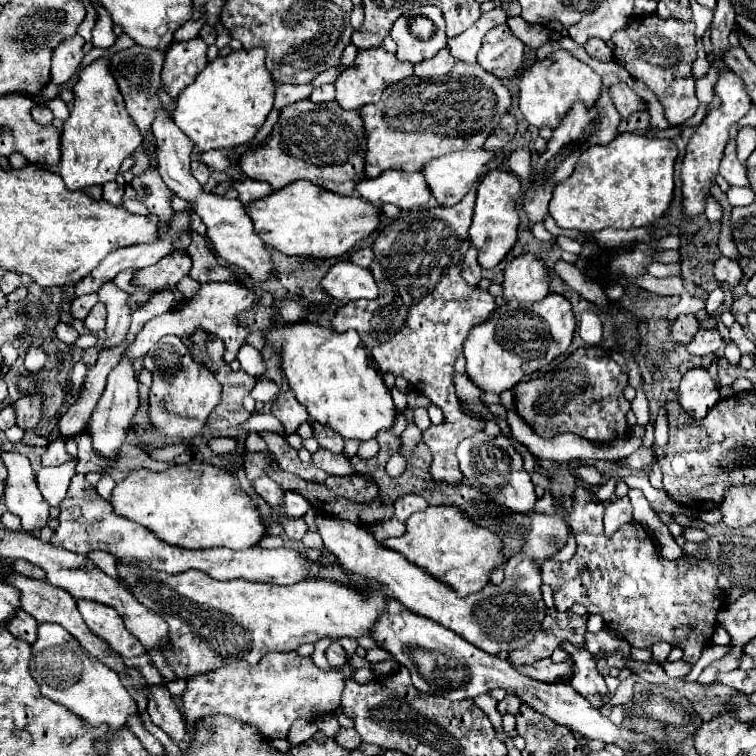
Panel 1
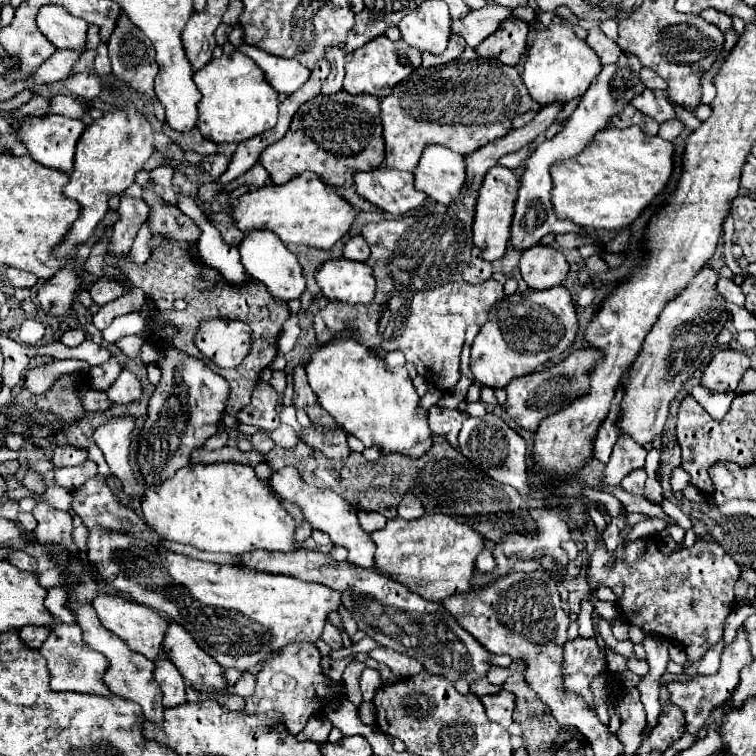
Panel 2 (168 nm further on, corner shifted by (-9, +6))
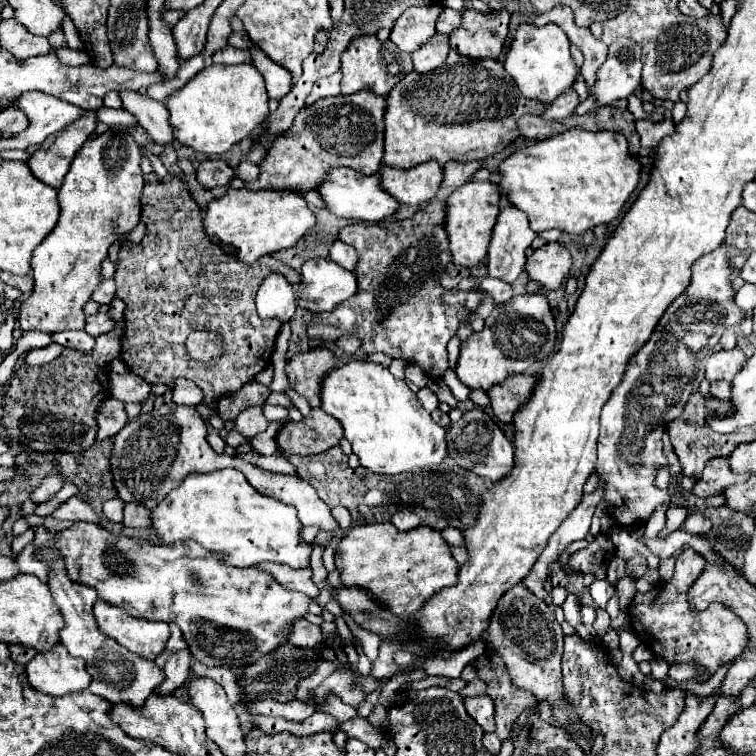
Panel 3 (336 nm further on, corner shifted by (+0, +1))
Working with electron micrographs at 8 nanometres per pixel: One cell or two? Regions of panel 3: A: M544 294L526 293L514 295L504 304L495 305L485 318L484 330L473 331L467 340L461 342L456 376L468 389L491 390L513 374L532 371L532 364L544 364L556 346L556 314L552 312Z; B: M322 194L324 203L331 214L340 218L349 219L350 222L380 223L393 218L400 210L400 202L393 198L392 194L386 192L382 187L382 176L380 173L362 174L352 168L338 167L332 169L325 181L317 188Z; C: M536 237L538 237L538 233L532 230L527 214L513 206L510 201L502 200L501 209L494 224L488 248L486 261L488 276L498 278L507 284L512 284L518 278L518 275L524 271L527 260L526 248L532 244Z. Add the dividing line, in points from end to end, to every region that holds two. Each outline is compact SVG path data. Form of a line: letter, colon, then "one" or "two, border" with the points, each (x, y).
A: one
B: one
C: one

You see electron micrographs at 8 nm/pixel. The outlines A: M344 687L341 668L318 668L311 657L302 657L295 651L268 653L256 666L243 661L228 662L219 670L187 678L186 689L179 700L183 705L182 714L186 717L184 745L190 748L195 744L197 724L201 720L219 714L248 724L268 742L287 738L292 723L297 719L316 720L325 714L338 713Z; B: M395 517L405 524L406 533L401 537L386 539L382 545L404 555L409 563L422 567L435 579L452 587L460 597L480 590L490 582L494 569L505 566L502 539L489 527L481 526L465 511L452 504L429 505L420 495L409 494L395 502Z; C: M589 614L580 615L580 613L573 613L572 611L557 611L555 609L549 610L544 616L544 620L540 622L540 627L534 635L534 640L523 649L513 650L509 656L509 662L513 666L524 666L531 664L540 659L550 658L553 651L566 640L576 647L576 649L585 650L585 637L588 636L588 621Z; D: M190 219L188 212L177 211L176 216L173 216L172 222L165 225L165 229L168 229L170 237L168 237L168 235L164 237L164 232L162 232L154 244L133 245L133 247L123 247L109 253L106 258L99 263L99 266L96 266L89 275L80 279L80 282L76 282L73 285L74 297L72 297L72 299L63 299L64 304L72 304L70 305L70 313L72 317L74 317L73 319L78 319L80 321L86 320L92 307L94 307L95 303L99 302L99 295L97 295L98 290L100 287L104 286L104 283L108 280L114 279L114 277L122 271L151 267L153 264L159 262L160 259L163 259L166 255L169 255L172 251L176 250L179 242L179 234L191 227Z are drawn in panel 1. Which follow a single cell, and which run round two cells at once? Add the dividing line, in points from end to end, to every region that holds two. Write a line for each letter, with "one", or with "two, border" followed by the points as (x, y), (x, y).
A: one
B: two, border (430, 505), (423, 511), (413, 513), (407, 519), (406, 524)
C: one
D: two, border (97, 293), (91, 292), (77, 296), (72, 303)

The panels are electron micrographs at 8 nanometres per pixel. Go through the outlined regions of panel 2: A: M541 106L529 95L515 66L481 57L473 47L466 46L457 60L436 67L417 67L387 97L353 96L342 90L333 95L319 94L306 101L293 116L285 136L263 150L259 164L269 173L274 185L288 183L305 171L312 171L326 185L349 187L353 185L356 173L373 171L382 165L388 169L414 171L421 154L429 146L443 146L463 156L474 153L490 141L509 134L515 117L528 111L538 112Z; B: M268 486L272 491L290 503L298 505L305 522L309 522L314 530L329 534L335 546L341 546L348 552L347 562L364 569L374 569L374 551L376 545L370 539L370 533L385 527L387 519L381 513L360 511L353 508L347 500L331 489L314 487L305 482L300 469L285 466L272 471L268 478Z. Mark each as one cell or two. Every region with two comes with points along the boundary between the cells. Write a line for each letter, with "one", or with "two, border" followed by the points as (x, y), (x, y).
A: two, border (380, 98), (379, 116), (385, 146), (383, 164)
B: two, border (358, 510), (356, 513), (358, 524), (369, 534)

